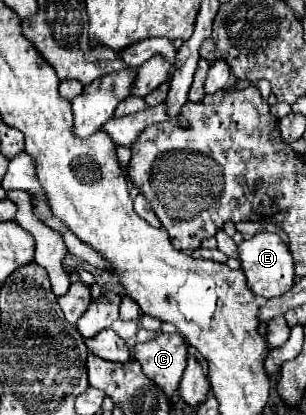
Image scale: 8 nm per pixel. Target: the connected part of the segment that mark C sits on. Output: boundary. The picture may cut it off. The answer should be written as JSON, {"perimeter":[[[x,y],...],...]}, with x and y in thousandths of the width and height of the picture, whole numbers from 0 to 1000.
{"perimeter":[[[529,802],[484,827],[444,827],[431,846],[471,904],[529,933],[536,952],[556,961],[582,942],[614,865],[601,817],[582,802]]]}

